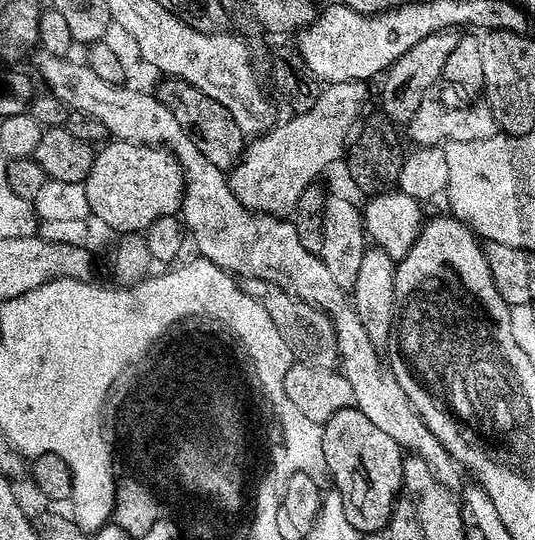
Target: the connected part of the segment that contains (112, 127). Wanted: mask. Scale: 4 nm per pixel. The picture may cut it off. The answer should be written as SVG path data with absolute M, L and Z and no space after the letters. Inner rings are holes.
M41 48L35 52L34 66L46 82L47 91L59 98L70 110L82 111L100 120L109 135L117 141L159 145L174 155L185 180L182 207L179 210L180 220L187 235L192 236L198 248L197 253L227 274L273 282L275 286L289 290L293 297L309 302L329 314L334 323L334 331L338 333L340 372L348 380L348 384L352 384L354 405L360 412L364 412L364 416L368 416L368 420L372 420L372 424L376 424L376 428L388 432L388 436L392 436L392 440L396 440L403 451L423 458L428 468L436 472L444 485L461 487L463 471L459 463L450 455L448 448L444 448L444 444L440 444L440 440L432 436L432 428L424 424L424 420L408 400L404 388L396 380L394 371L384 358L382 362L382 354L373 346L368 332L361 326L347 291L341 290L336 280L332 280L322 259L317 254L308 252L304 244L300 244L300 236L296 236L293 221L282 216L259 214L247 208L232 192L225 171L216 168L196 148L190 134L176 122L176 116L165 108L157 95L125 85L110 85L96 76L96 72L83 61L74 62L72 58L55 56Z

